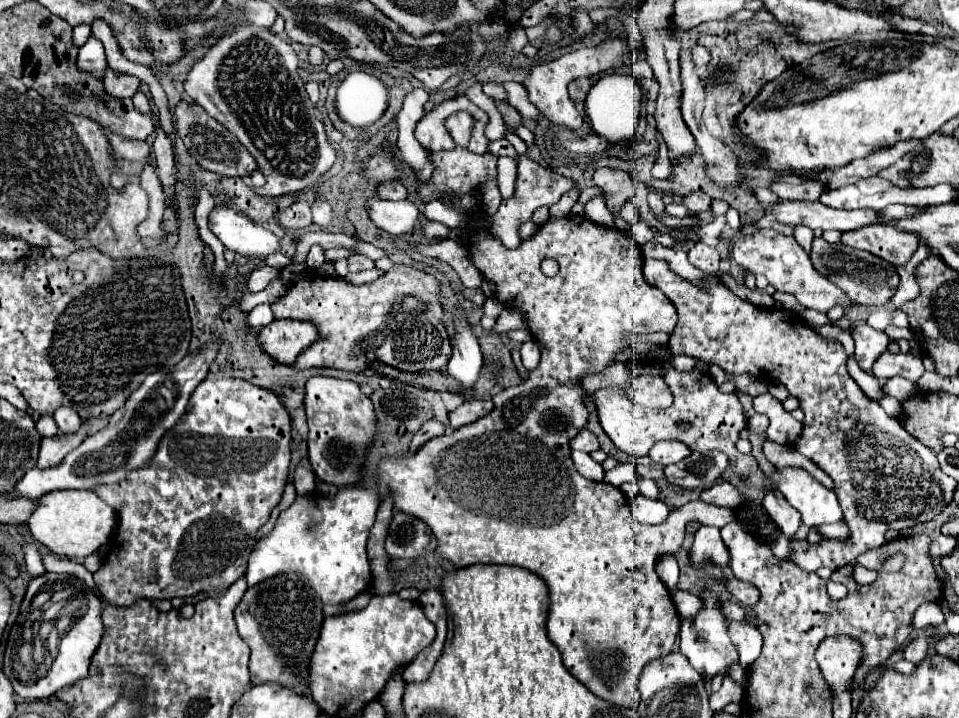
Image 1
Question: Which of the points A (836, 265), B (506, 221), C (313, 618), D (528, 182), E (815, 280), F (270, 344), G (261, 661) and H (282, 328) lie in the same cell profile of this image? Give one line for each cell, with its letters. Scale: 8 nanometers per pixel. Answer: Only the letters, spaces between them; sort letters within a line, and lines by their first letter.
A
B D
C G
E
F H

